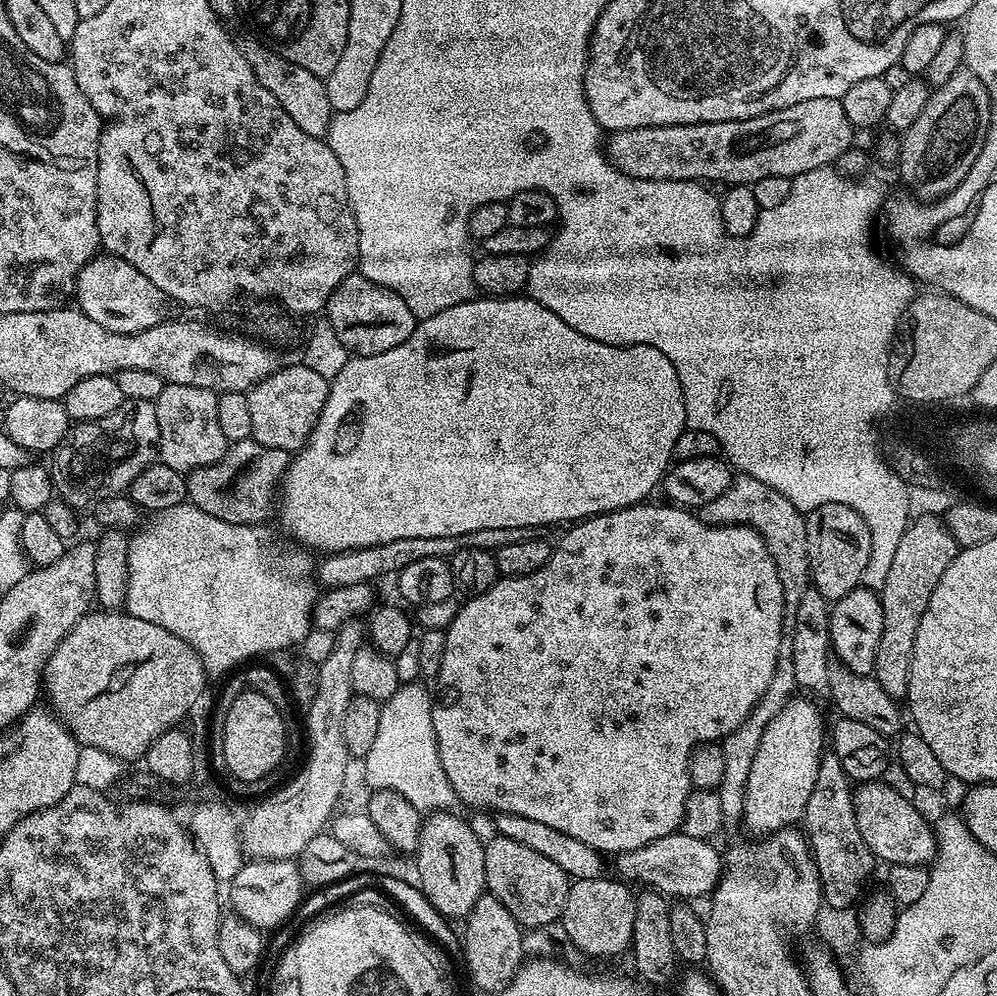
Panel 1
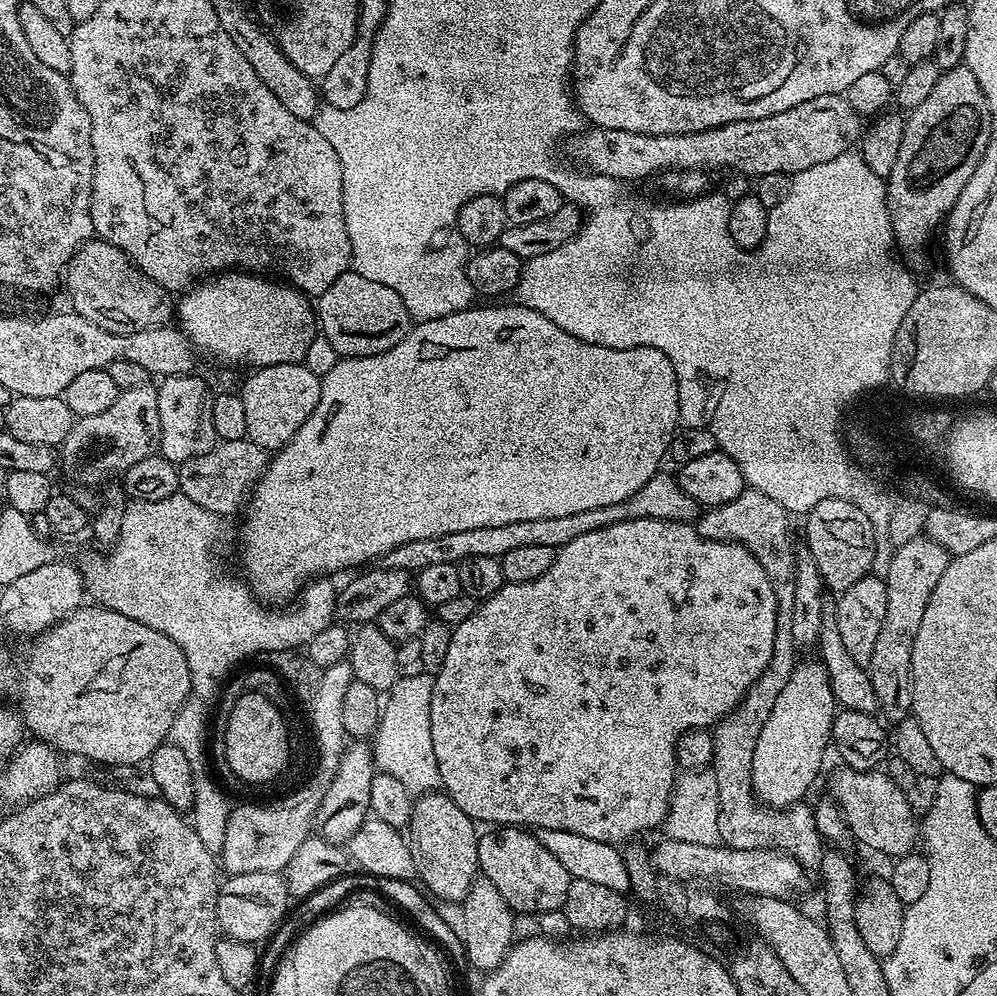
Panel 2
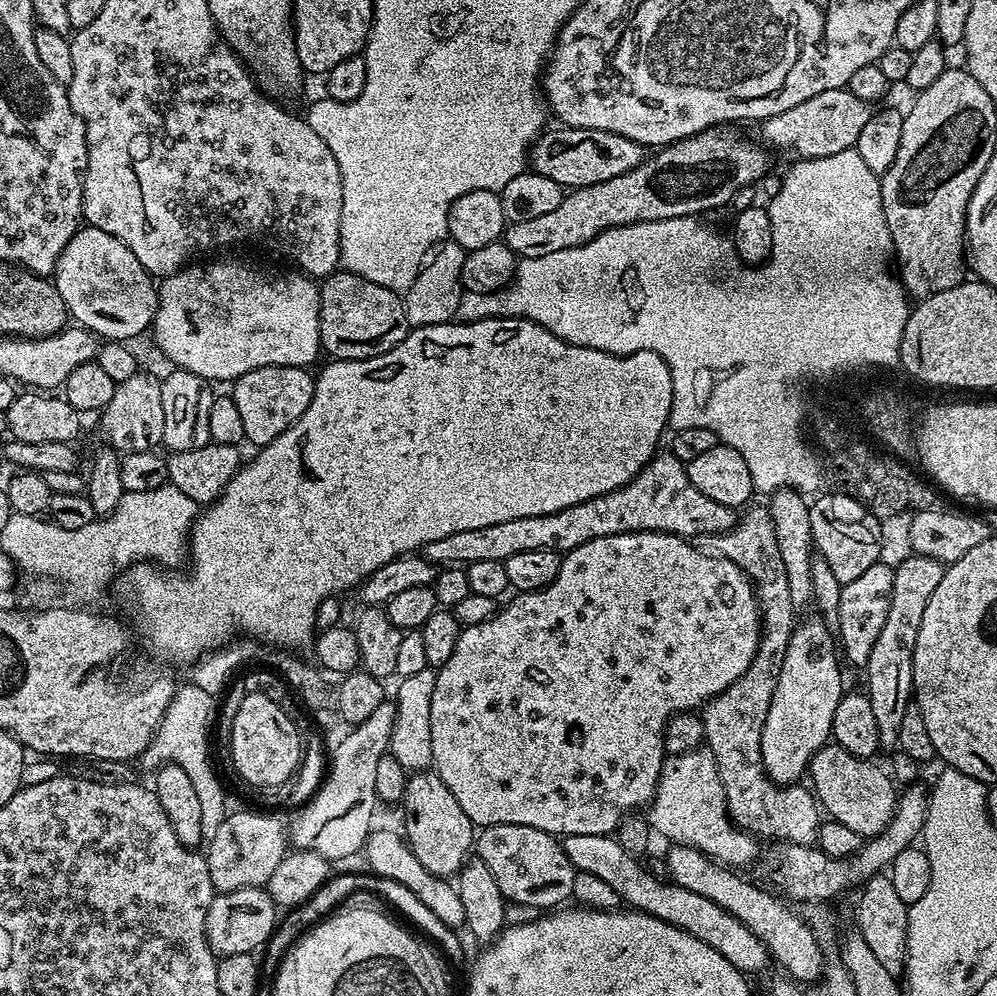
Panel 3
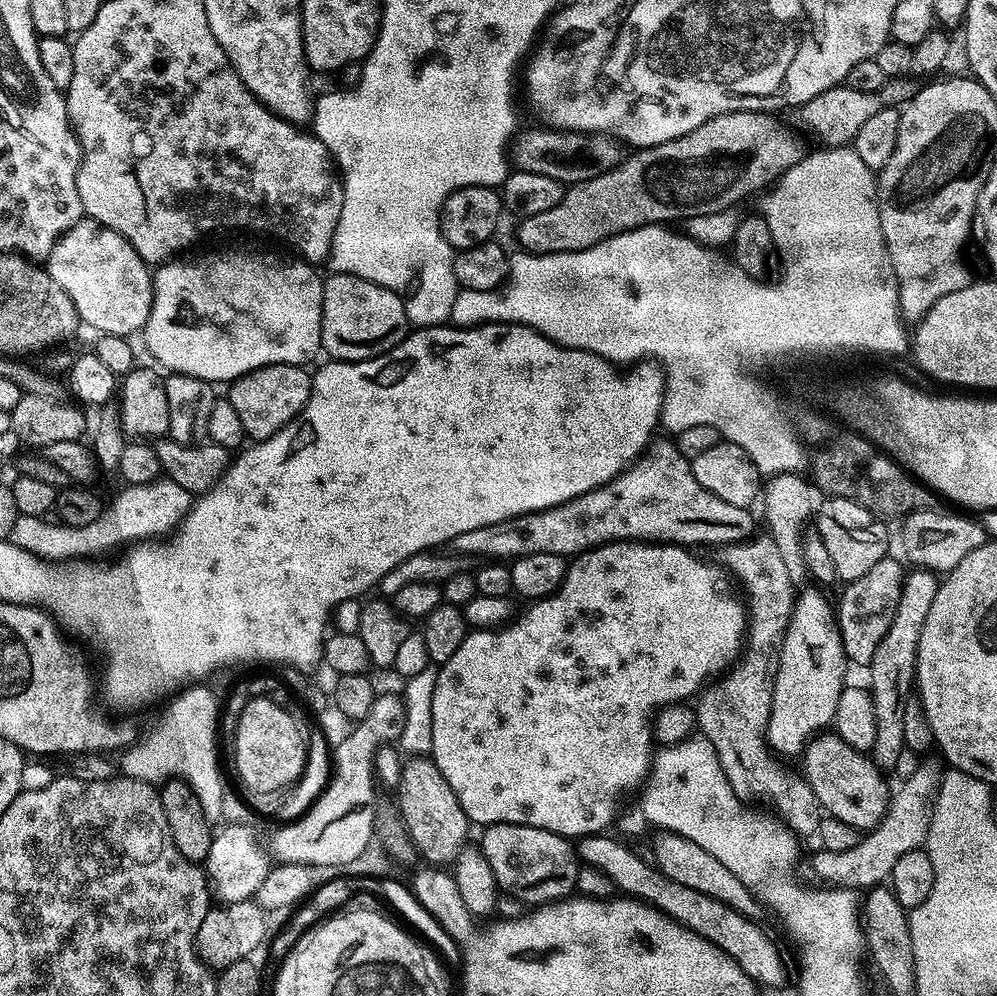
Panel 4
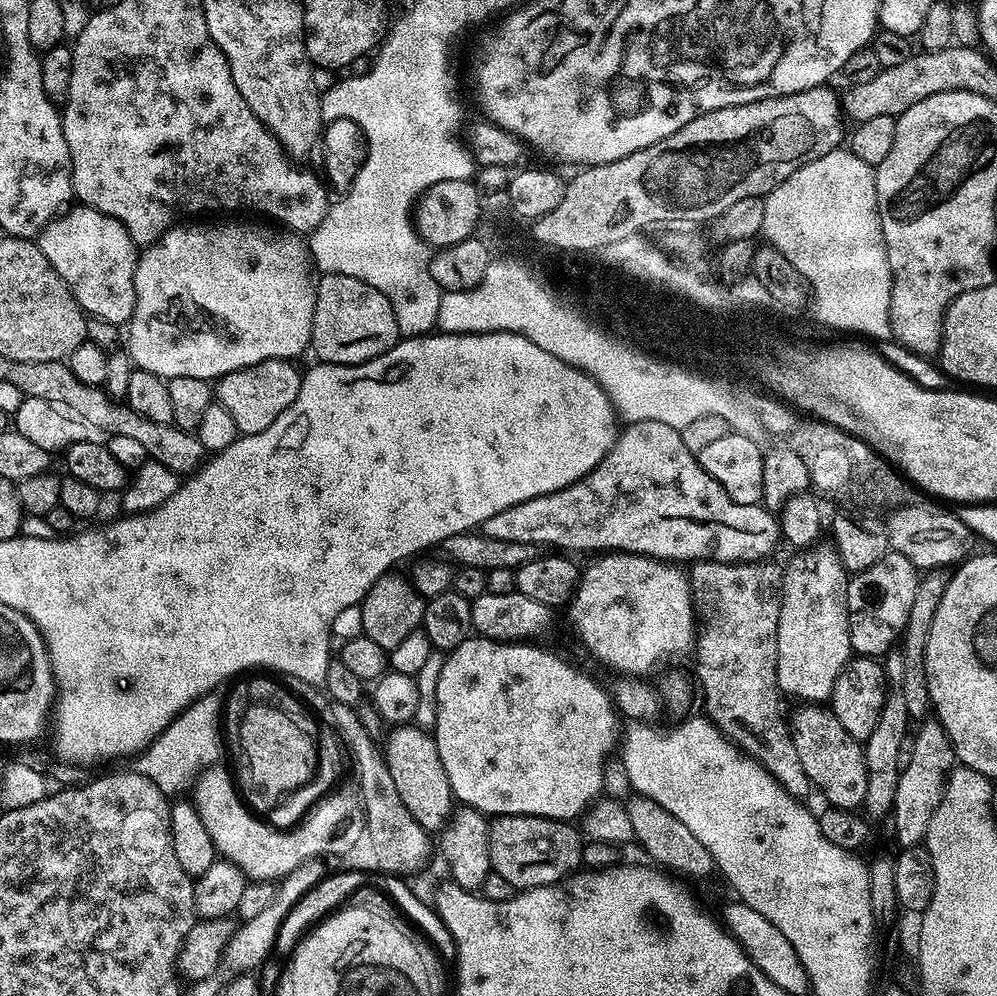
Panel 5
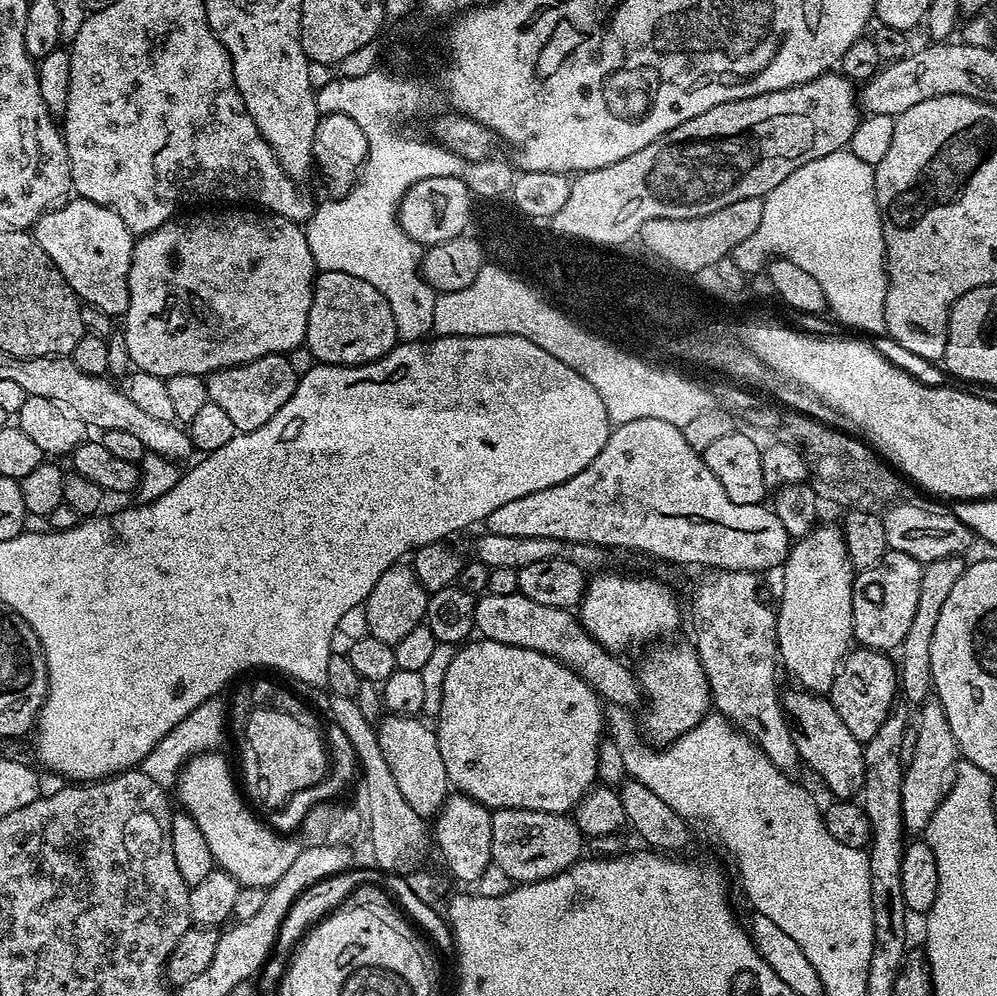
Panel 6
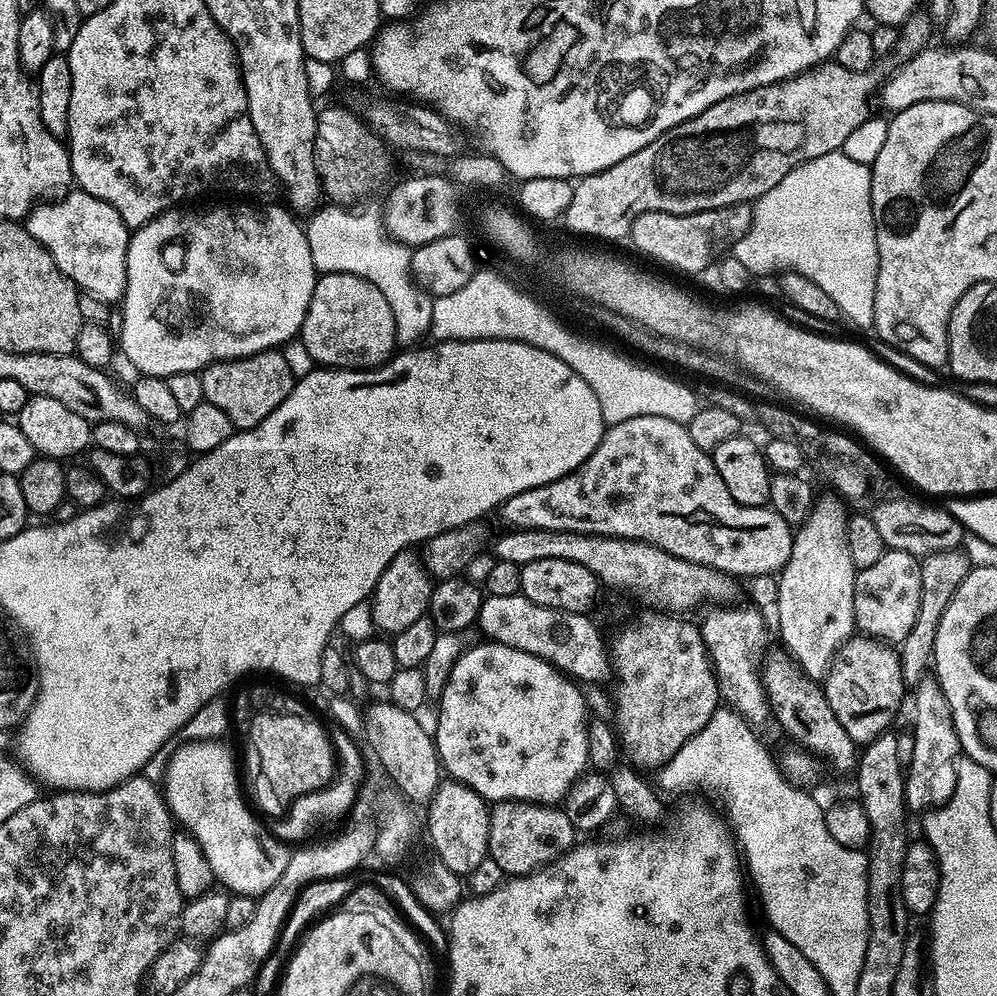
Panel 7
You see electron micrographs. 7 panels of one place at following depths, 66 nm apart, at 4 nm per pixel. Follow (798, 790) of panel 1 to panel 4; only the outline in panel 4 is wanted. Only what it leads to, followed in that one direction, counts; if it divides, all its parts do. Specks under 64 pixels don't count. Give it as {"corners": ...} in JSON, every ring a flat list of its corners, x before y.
{"corners":[[812,587,795,597,774,682,768,747,784,758,799,757,812,736,835,721,838,698,846,686,846,657,840,637,840,621,833,601,831,604,819,592,819,587]]}

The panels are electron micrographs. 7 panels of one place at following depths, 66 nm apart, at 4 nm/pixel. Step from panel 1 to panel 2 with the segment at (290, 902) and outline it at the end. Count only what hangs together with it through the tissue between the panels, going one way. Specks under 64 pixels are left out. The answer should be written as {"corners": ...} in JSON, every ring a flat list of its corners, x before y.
{"corners":[[278,872,240,874,232,876,229,881,226,890,221,891,216,907,219,931,227,939,241,940,253,946,267,941,290,911,290,893,283,875]]}

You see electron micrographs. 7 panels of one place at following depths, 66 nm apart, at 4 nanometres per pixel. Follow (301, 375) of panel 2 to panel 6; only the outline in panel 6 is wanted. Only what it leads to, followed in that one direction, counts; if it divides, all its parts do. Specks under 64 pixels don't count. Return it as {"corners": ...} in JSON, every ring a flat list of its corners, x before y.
{"corners":[[281,354,220,368,207,374,206,379,209,401,230,417,237,433,242,433,266,426,266,422,270,422,270,418,274,418,274,414,278,414,278,410,290,402,296,389,298,373,294,366,290,366,287,355]]}

